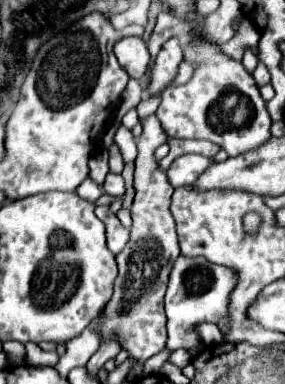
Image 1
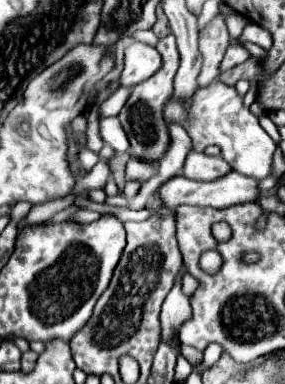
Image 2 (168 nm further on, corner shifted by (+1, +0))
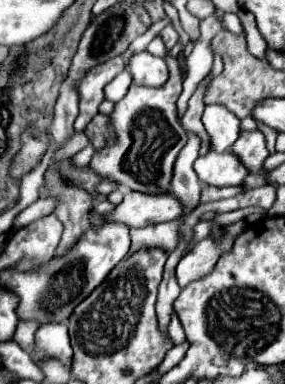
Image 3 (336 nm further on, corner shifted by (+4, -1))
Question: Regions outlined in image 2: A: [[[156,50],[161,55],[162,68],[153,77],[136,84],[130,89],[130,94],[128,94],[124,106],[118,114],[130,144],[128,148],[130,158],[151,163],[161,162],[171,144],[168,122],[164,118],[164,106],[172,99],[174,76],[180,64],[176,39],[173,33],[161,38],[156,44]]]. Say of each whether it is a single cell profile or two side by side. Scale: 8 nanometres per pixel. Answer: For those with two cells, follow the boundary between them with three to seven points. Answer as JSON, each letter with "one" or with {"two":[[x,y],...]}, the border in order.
{"A":"one"}

